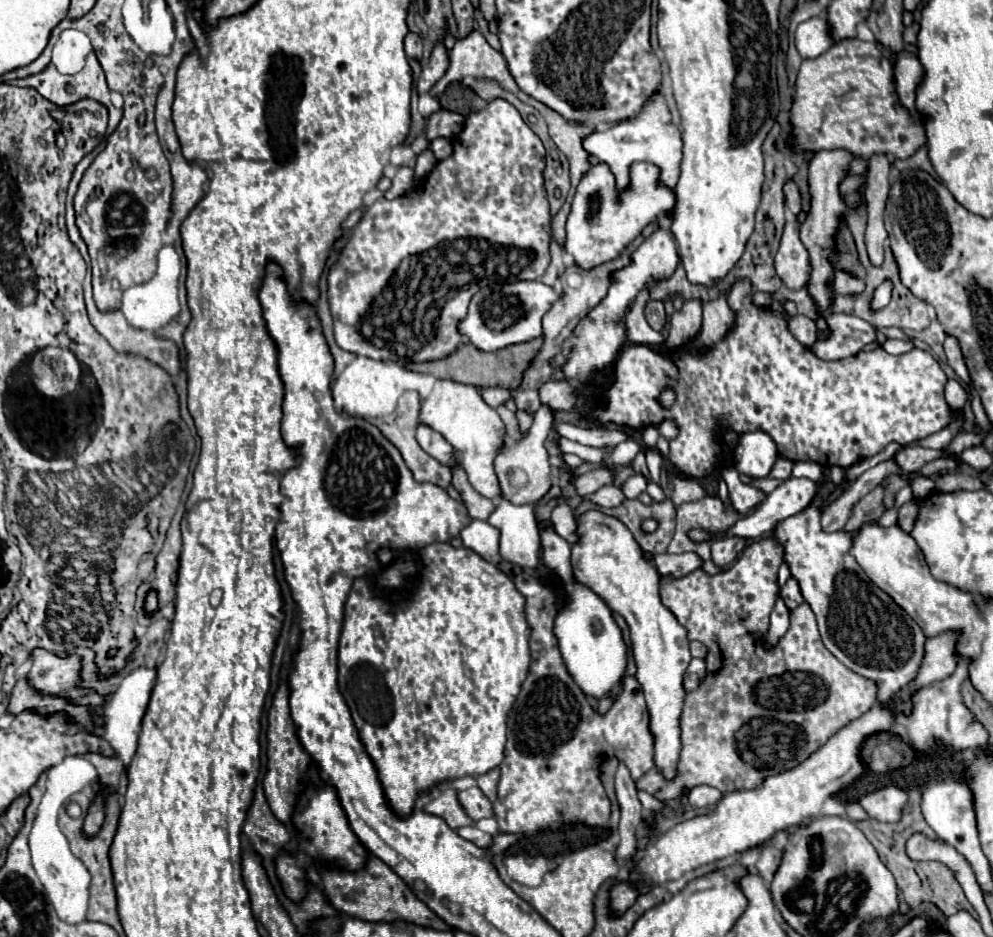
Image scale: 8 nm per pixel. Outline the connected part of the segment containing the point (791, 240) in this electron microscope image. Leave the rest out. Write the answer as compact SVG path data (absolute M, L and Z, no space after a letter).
M794 217L792 221L786 221L780 249L774 257L776 275L782 279L782 283L788 289L804 289L810 279L808 251L798 237L798 227L800 227L798 217Z

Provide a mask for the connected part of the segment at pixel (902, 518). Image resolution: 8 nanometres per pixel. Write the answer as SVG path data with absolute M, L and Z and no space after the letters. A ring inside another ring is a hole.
M908 501L900 507L898 511L898 525L904 529L904 531L910 531L910 527L914 527L914 515L918 513L918 505L916 501Z

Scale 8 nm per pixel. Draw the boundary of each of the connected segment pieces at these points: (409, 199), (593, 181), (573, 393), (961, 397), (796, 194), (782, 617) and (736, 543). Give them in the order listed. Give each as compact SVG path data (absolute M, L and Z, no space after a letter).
M494 99L484 107L482 111L476 111L466 117L464 129L460 131L458 139L452 143L454 151L450 157L442 159L436 163L436 167L430 171L426 177L424 185L418 187L416 191L402 195L398 199L388 201L386 197L376 199L364 213L362 221L356 225L350 241L346 243L338 263L330 269L328 275L328 299L330 299L330 311L334 317L334 337L338 347L344 351L350 351L354 355L378 359L378 361L394 361L398 365L406 363L426 363L426 361L438 361L448 357L458 349L462 343L462 335L458 331L458 323L466 317L468 313L468 303L470 299L480 291L484 285L492 283L514 283L522 279L538 279L544 275L546 267L550 265L550 241L552 241L552 229L550 229L550 207L546 199L546 189L544 189L544 145L538 139L538 135L522 121L520 113L516 107L512 107L504 99Z
M602 161L592 165L576 187L570 215L566 221L564 251L574 257L574 265L580 269L594 269L602 263L614 261L620 253L642 233L648 223L658 221L660 213L672 213L676 195L670 187L660 183L660 169L654 163L632 163L630 185L626 189L616 187L616 177Z
M546 381L540 387L540 399L542 403L548 403L554 411L568 411L578 403L578 391L570 387L566 381L560 383Z
M950 379L946 385L946 403L956 411L960 407L964 407L964 403L968 401L968 391L962 383Z
M788 179L788 181L784 183L784 201L786 201L786 205L790 207L790 211L792 211L794 215L798 215L798 213L802 211L800 191L798 191L798 185L796 185L792 179Z
M778 599L776 607L774 607L772 615L770 615L770 625L768 625L768 633L766 633L768 639L764 641L766 649L770 649L772 645L776 645L778 639L786 633L786 629L788 629L788 615L790 615L790 611L786 609L784 601Z
M724 537L724 539L718 539L714 541L712 545L712 561L718 565L718 567L724 567L728 563L732 563L738 553L742 553L742 549L746 547L746 539L742 537Z

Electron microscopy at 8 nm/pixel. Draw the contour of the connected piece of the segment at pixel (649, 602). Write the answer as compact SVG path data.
M590 509L576 517L578 541L572 543L572 569L574 577L588 585L612 611L620 613L628 627L632 639L632 653L638 665L636 679L640 681L648 711L650 729L654 733L654 763L666 779L676 775L676 761L680 753L680 711L684 703L684 671L690 663L688 631L676 621L670 609L660 601L658 581L660 573L654 561L644 557L642 547L632 537L630 529L612 515Z

